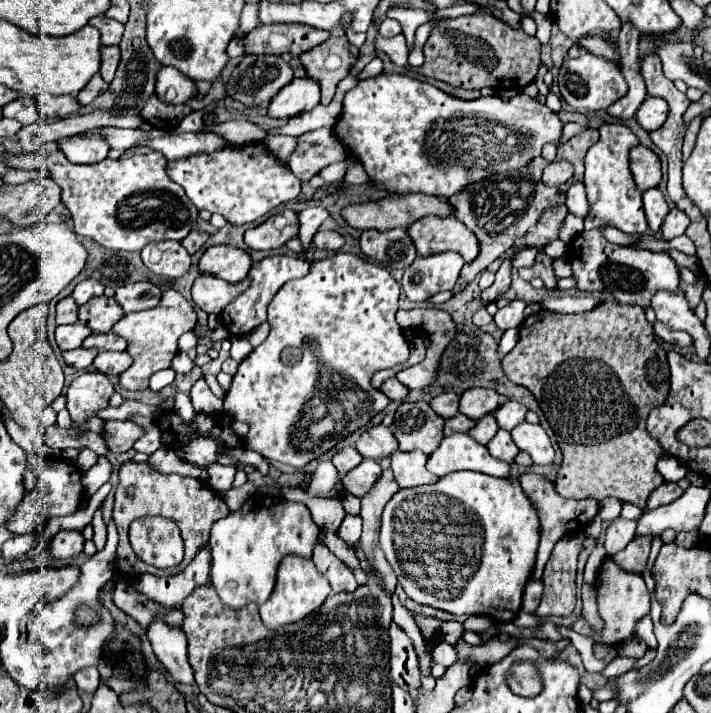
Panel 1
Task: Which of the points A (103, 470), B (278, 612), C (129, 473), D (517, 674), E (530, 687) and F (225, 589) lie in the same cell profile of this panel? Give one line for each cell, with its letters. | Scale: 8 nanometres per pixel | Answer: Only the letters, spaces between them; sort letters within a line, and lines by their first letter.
A
B
C
D E
F

